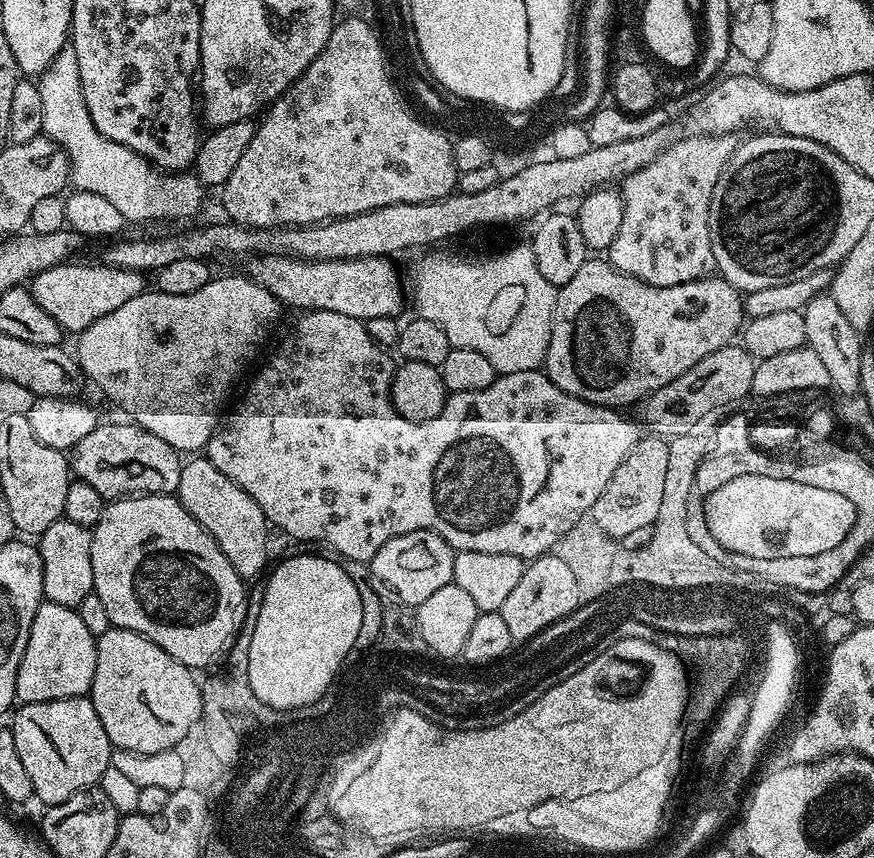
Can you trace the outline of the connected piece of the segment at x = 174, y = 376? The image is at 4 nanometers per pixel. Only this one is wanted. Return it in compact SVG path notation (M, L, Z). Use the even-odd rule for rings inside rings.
M247 275L219 276L208 280L206 286L202 286L202 290L194 290L194 294L185 296L175 296L155 290L141 292L140 295L130 298L130 302L118 306L118 310L114 310L114 314L106 314L106 318L98 318L98 322L86 326L86 330L79 333L77 340L80 341L76 344L76 350L74 349L74 357L79 371L87 379L89 376L104 391L106 399L113 400L128 415L125 417L131 423L150 430L150 434L158 434L158 438L162 438L162 442L166 442L181 454L196 454L199 453L196 452L199 448L200 451L207 449L208 439L216 433L216 429L221 423L220 411L223 410L224 403L227 402L228 395L231 394L232 387L235 386L236 379L240 376L240 367L243 366L244 360L250 359L259 350L260 343L267 338L268 331L275 326L276 319L279 318L280 311L282 311L282 305L274 298L274 294L270 294L261 284L256 284Z

